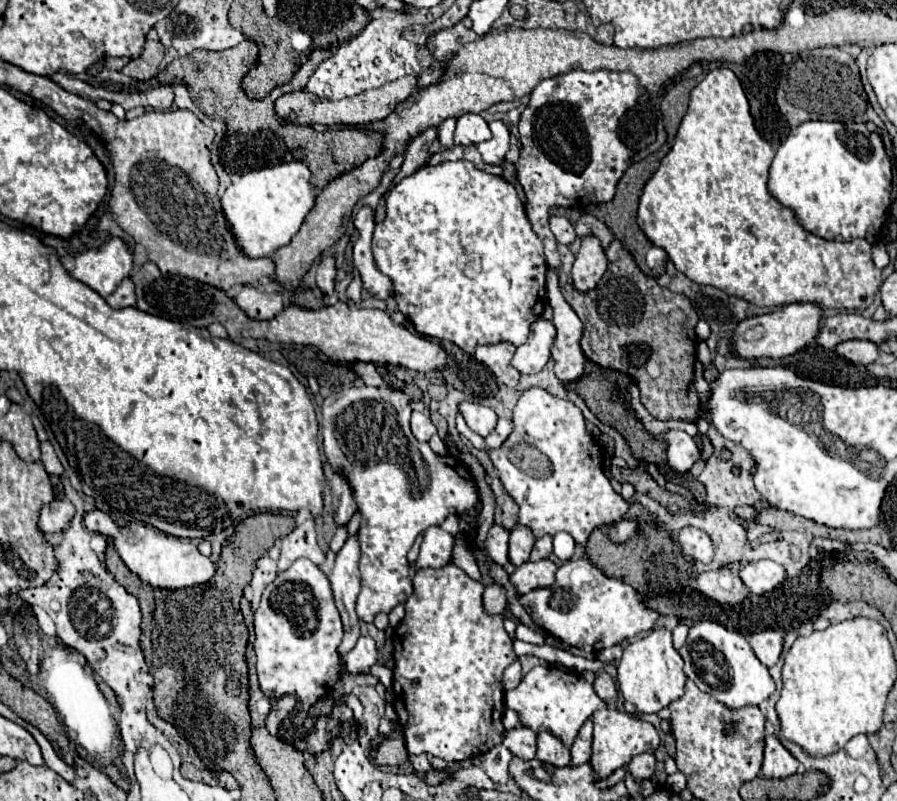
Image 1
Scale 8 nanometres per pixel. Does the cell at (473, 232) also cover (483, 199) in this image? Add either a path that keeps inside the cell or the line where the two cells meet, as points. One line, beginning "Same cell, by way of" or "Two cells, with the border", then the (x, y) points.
Same cell, by way of (474, 216)

